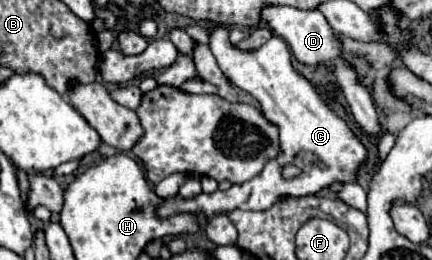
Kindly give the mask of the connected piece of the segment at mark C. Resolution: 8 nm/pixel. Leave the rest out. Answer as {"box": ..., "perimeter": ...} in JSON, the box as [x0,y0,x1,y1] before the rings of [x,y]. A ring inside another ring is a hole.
{"box":[159,27,367,217],"perimeter":[[[215,27],[211,31],[209,47],[229,81],[233,81],[239,89],[251,93],[259,103],[265,119],[279,127],[279,149],[281,153],[267,161],[263,171],[243,185],[233,185],[227,191],[215,191],[213,195],[201,193],[195,199],[183,199],[179,195],[165,199],[159,207],[159,217],[175,215],[177,211],[189,213],[229,213],[233,209],[251,209],[263,211],[279,203],[285,197],[305,197],[317,195],[321,189],[331,187],[333,183],[355,183],[357,171],[367,159],[367,147],[359,141],[359,137],[349,129],[349,125],[337,117],[325,101],[315,93],[311,83],[301,77],[291,65],[291,51],[287,43],[273,35],[265,45],[255,51],[239,51],[227,41],[227,29]],[[295,165],[301,169],[297,177],[285,179],[283,167]]]}

